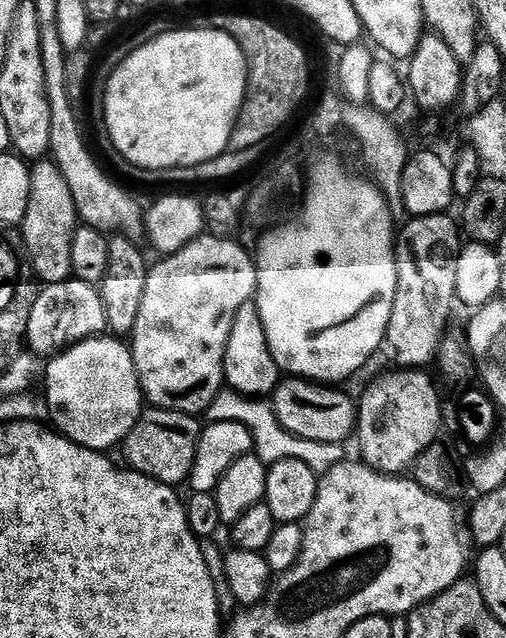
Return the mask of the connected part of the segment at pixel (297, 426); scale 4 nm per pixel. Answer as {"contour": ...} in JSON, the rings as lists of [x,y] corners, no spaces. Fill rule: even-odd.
{"contour":[[[285,378],[278,383],[271,396],[273,412],[277,415],[277,420],[291,434],[299,438],[307,438],[311,442],[323,442],[324,444],[340,445],[341,440],[345,440],[354,435],[357,426],[357,404],[345,392],[336,392],[336,387],[326,386],[321,382],[314,382],[304,378]]]}

